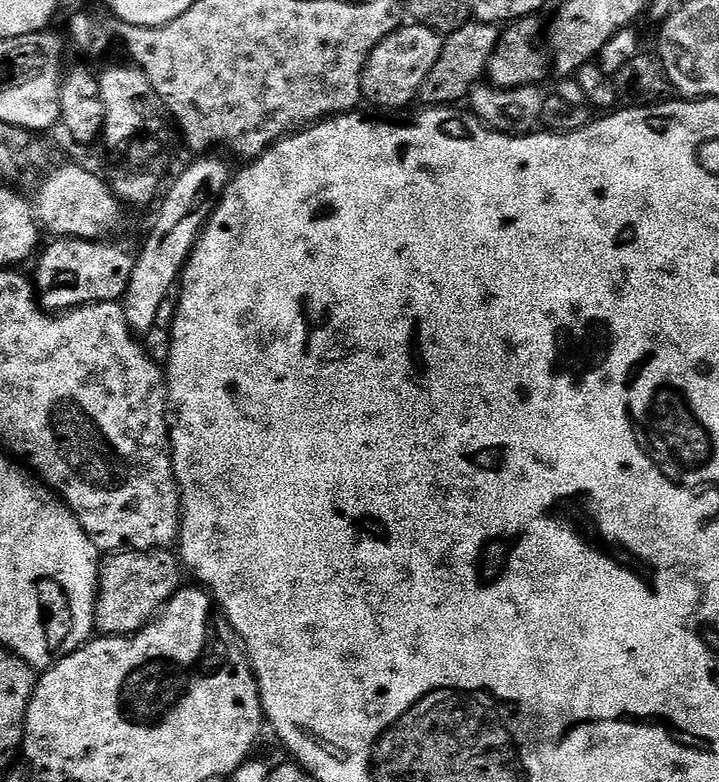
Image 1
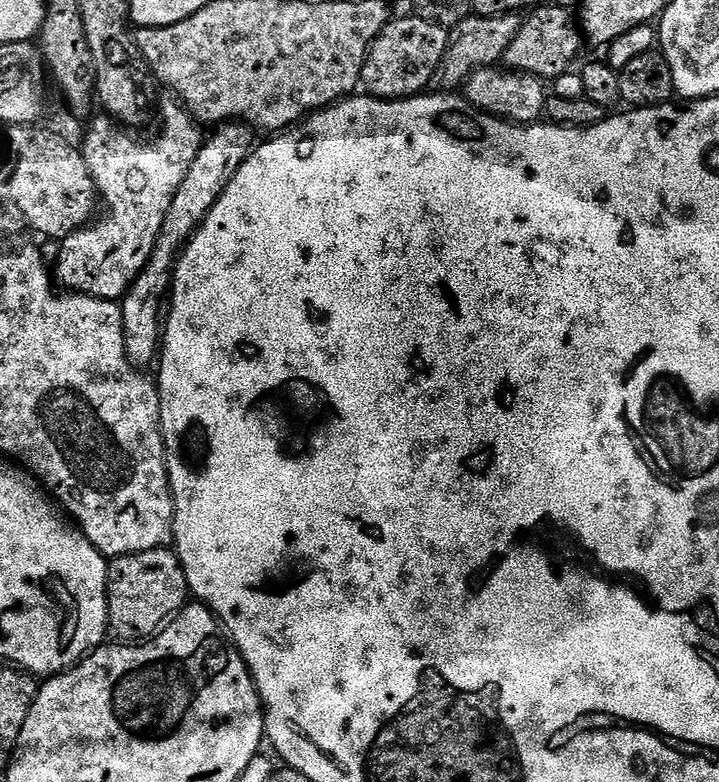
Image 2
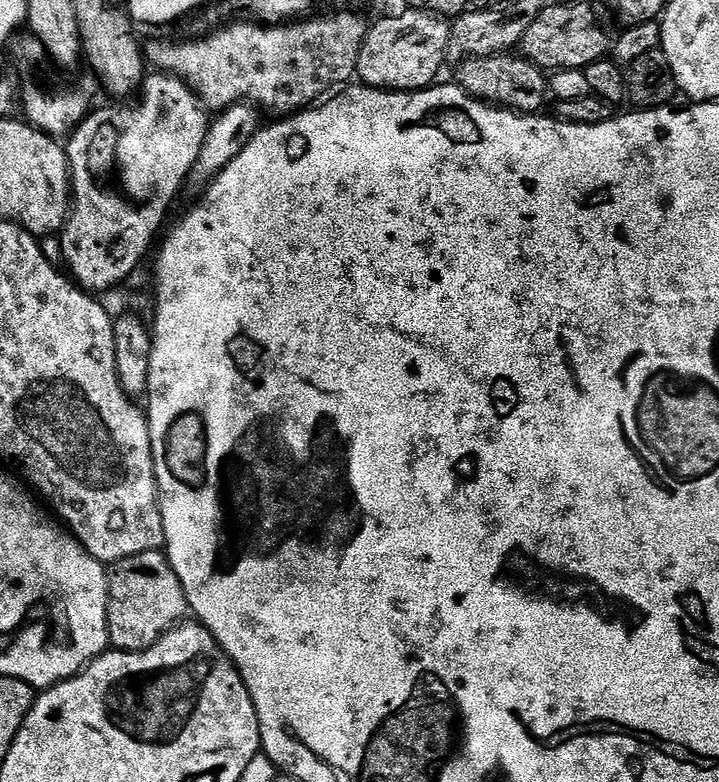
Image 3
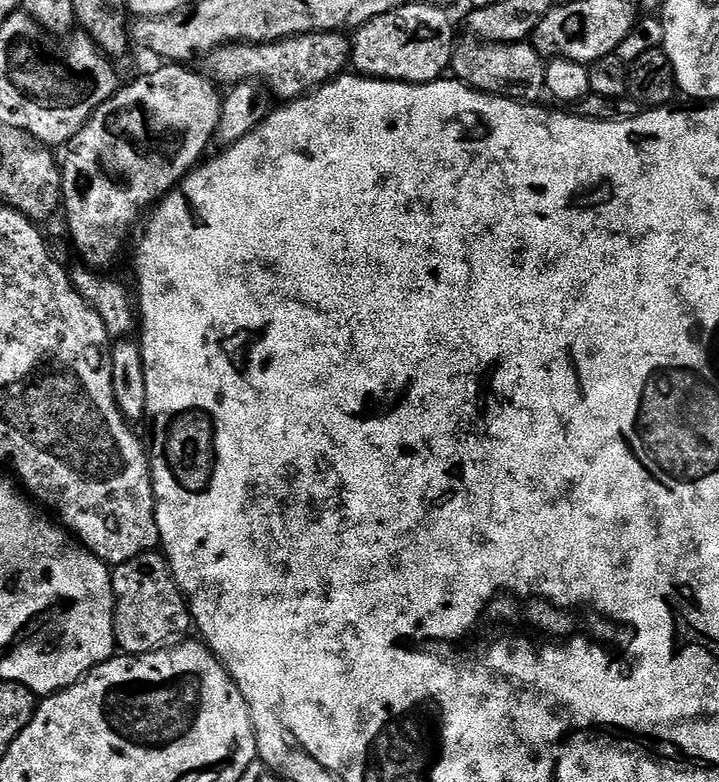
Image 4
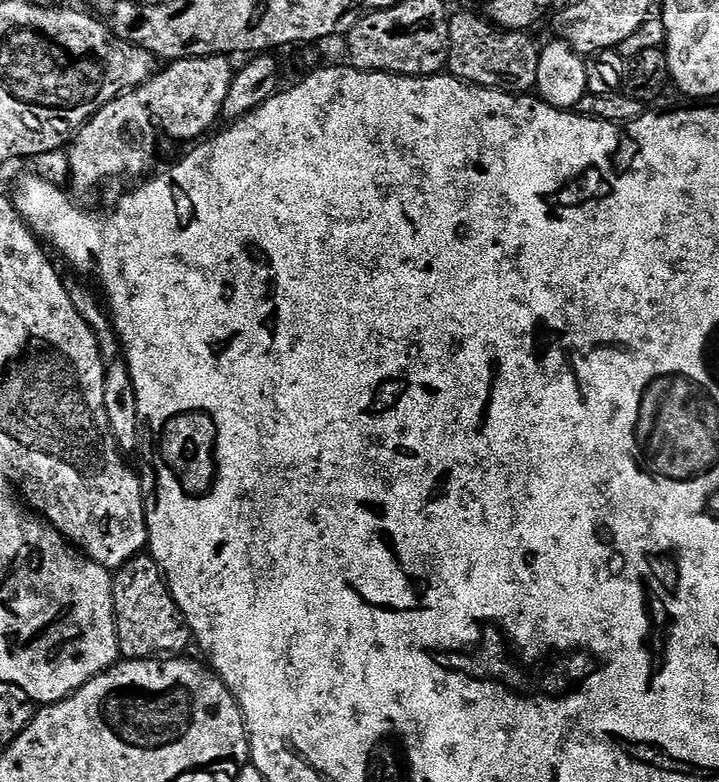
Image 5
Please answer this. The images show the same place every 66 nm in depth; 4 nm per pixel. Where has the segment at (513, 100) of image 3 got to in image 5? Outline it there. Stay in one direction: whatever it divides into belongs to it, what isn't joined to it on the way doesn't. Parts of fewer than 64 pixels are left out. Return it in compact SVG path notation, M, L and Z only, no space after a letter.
M460 12L448 22L447 71L466 84L498 88L513 94L528 94L536 87L540 48L528 32L508 32L492 23L487 15Z

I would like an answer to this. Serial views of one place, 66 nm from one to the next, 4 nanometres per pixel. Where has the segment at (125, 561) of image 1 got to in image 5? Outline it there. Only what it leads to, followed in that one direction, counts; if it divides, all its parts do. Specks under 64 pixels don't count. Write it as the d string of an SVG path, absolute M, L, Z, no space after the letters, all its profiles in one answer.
M141 554L133 560L127 560L121 568L115 569L112 591L116 602L116 633L120 654L126 660L150 660L164 658L169 654L184 654L193 643L192 632L184 620L182 610L174 602L168 581L151 555Z

